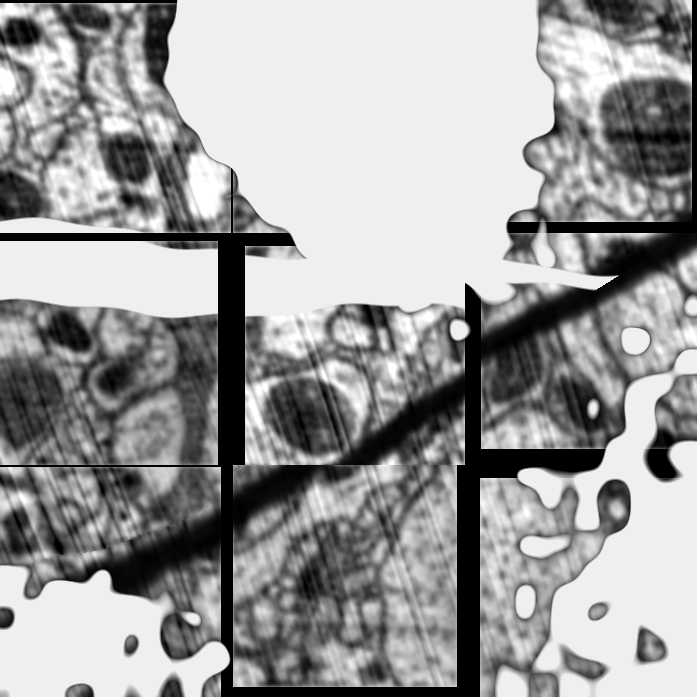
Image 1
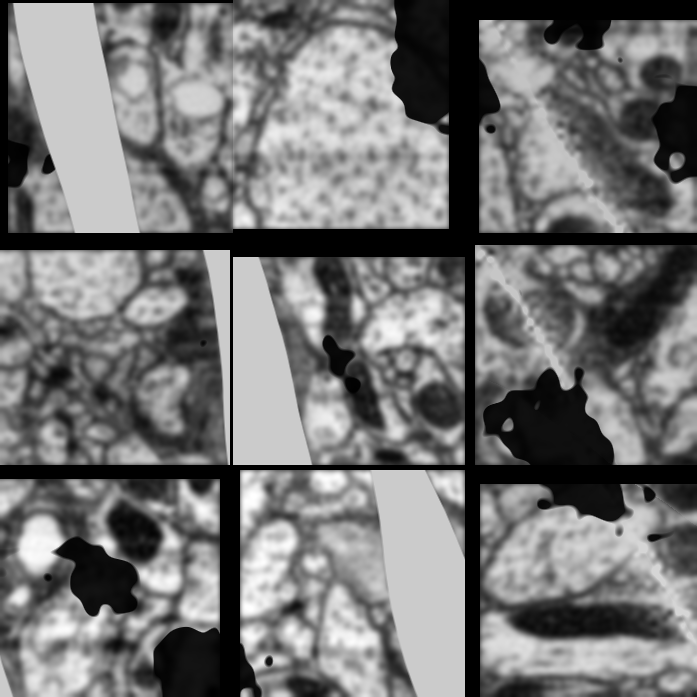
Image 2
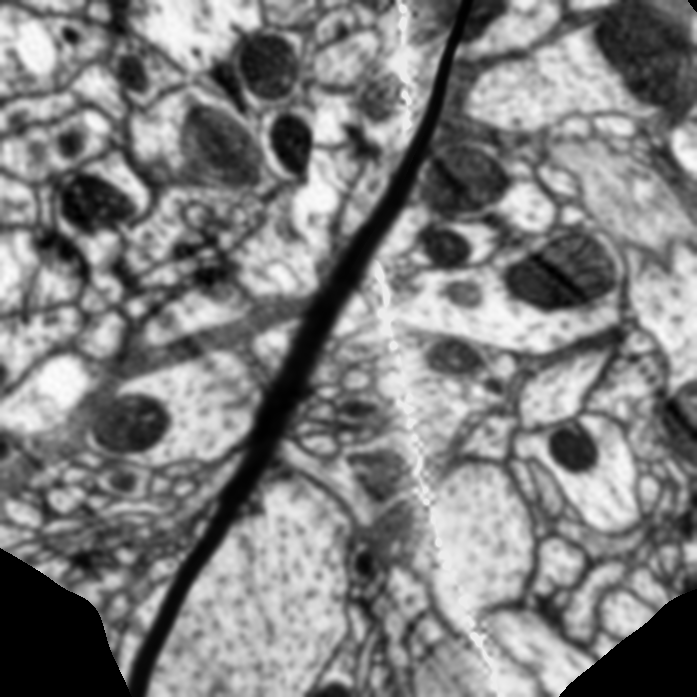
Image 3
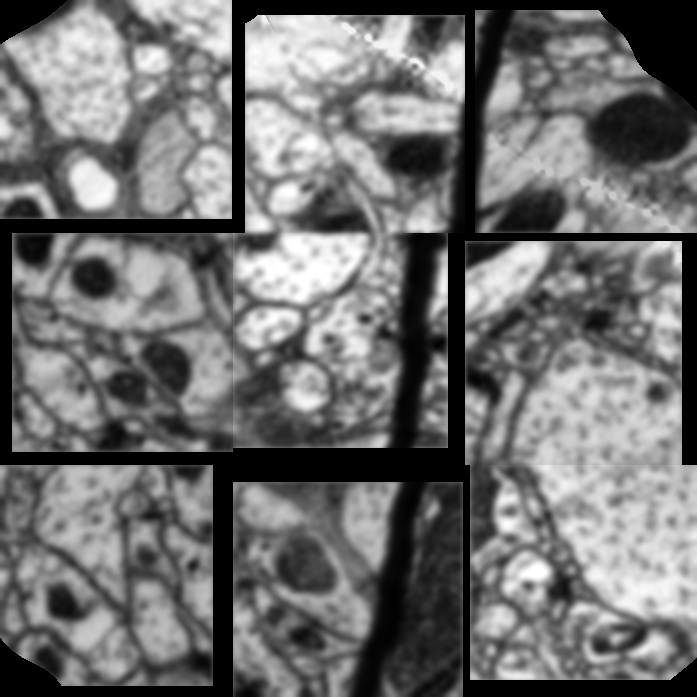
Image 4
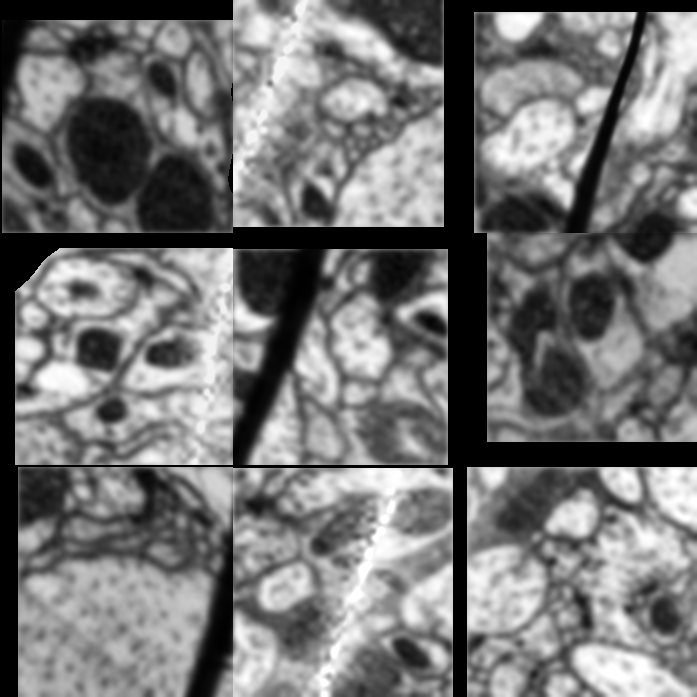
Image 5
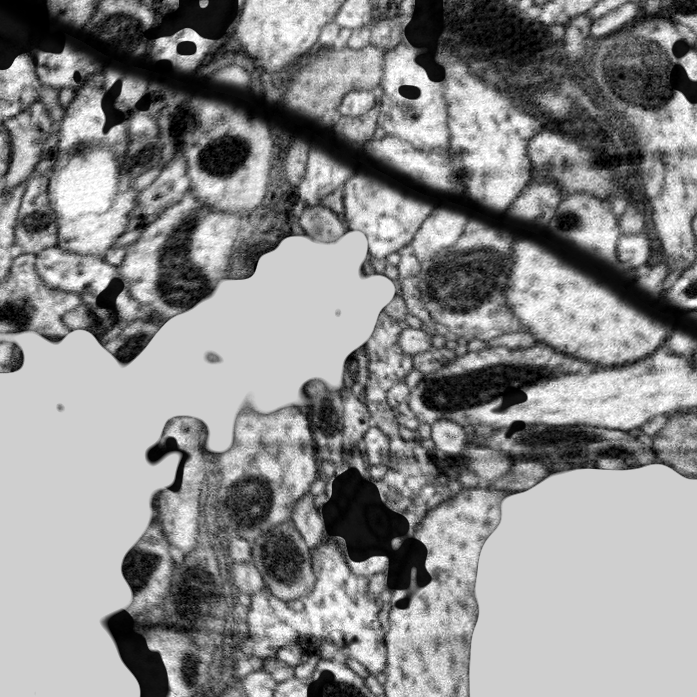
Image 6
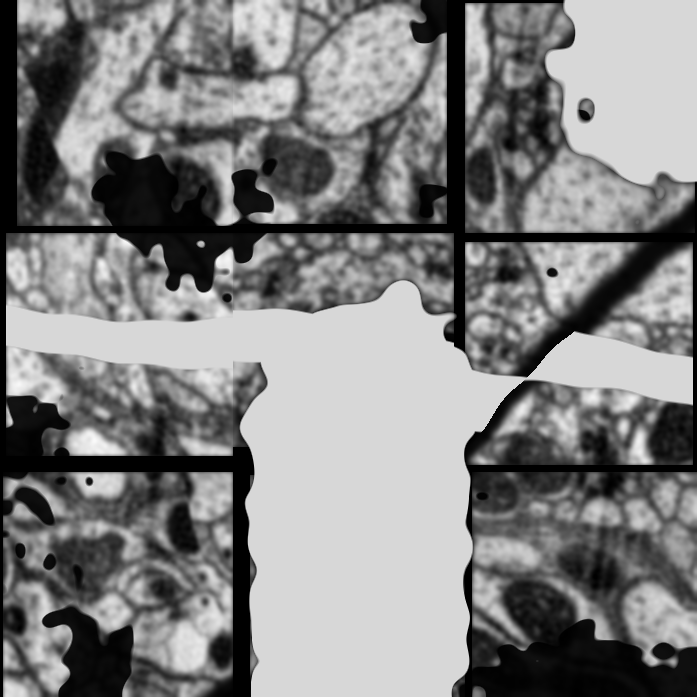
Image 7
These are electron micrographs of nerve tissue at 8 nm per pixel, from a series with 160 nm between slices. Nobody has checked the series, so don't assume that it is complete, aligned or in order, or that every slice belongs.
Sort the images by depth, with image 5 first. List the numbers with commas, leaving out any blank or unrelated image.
5, 4, 2, 6, 7, 3, 1

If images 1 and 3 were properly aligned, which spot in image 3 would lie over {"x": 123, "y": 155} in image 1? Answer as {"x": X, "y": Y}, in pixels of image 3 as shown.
{"x": 381, "y": 90}

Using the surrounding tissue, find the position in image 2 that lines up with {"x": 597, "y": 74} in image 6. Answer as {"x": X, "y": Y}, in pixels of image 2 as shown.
{"x": 570, "y": 332}

